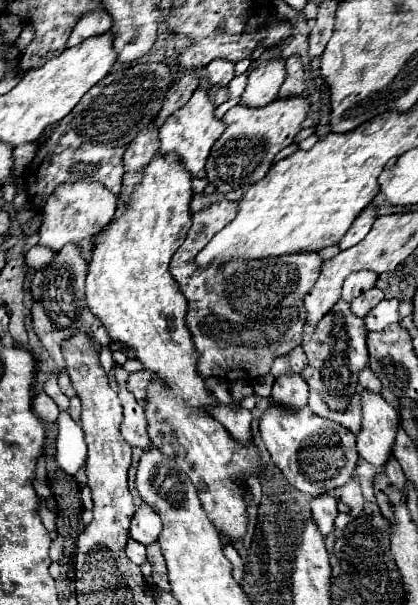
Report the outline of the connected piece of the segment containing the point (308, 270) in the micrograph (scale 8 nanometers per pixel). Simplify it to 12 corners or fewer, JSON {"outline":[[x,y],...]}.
{"outline":[[235,202],[193,214],[169,272],[199,374],[255,380],[301,344],[318,254],[201,270]]}

